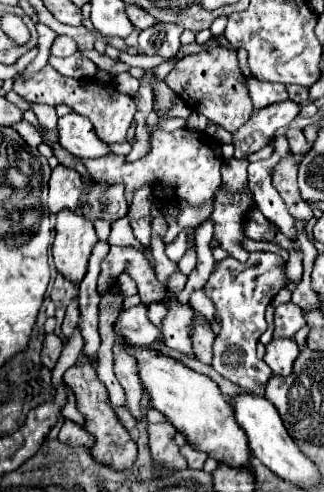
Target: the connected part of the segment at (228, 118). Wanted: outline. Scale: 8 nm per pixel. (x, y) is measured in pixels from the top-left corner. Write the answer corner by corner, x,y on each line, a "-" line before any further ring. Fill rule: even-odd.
208,48
186,56
166,76
166,84
184,100
188,108
204,114
210,122
220,124
228,132
236,132
254,110
248,88
242,84
242,80
236,52
226,48

